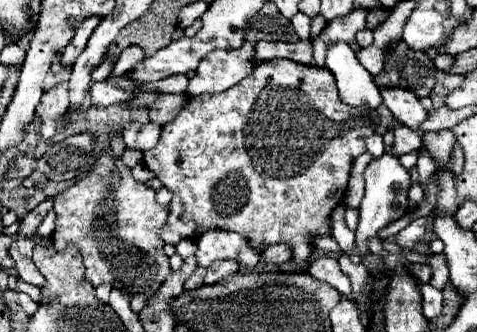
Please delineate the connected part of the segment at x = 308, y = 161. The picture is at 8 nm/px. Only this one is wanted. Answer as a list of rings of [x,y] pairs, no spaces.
[[[290,59],[262,61],[256,65],[252,75],[242,79],[236,87],[230,87],[228,91],[222,91],[222,93],[212,93],[212,95],[204,93],[198,97],[190,97],[188,103],[178,113],[178,117],[162,127],[156,147],[144,151],[146,167],[150,171],[154,171],[156,177],[164,183],[164,187],[168,187],[174,193],[174,199],[168,209],[168,221],[160,229],[158,235],[164,239],[165,244],[176,245],[184,237],[202,235],[204,231],[210,231],[210,229],[236,231],[236,233],[242,233],[244,237],[248,237],[254,245],[262,245],[262,247],[270,247],[274,243],[290,243],[292,251],[294,251],[292,259],[296,261],[298,267],[304,267],[310,261],[310,253],[312,253],[308,239],[312,239],[312,235],[330,235],[330,213],[334,211],[334,207],[338,207],[342,203],[342,199],[346,195],[350,165],[358,155],[362,155],[366,151],[364,139],[376,131],[378,123],[380,123],[380,117],[376,115],[374,109],[368,111],[366,107],[364,109],[348,107],[346,103],[340,101],[338,91],[336,91],[336,81],[332,79],[332,73],[328,69],[300,65]]]

